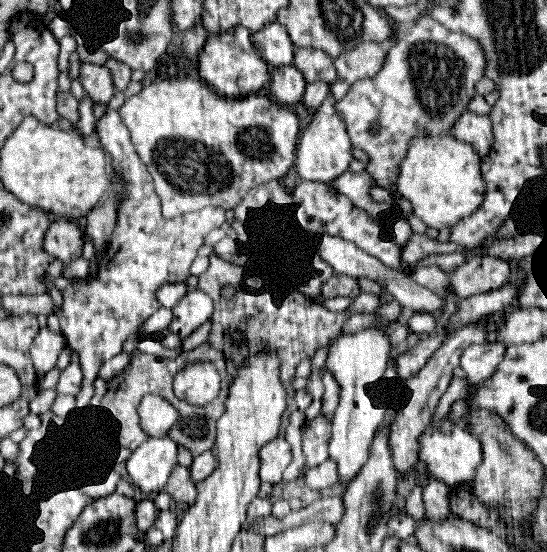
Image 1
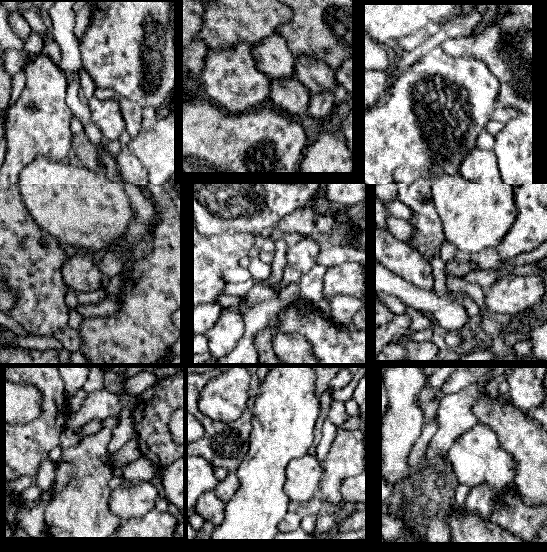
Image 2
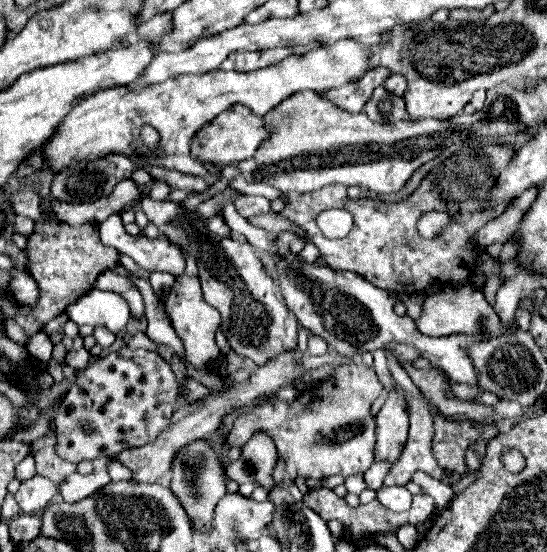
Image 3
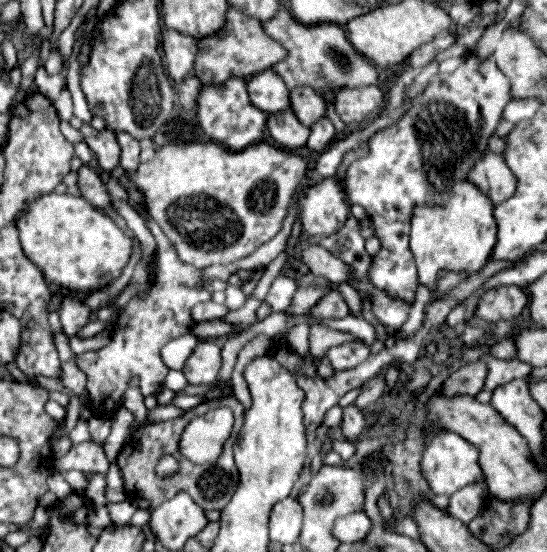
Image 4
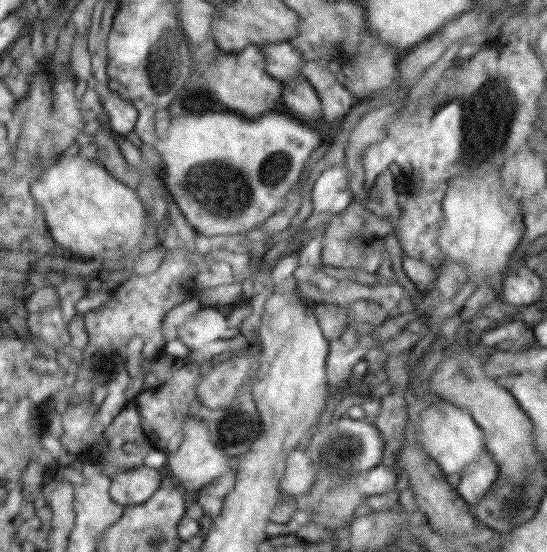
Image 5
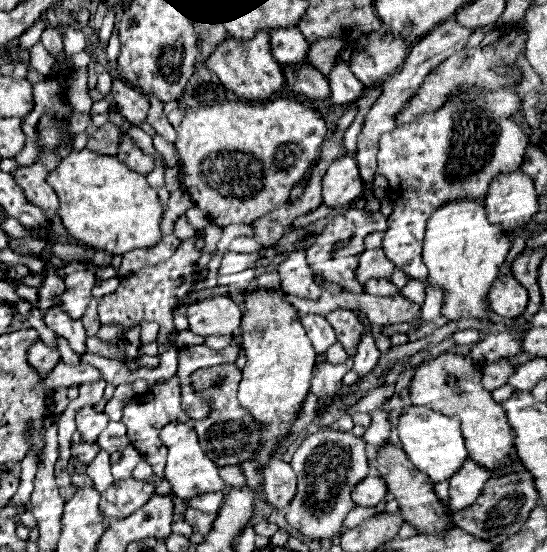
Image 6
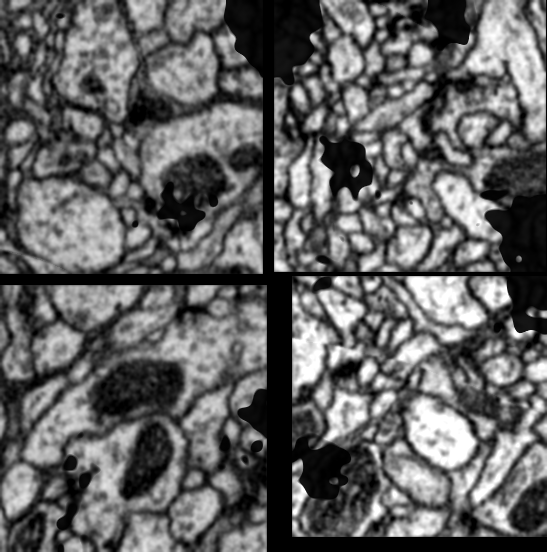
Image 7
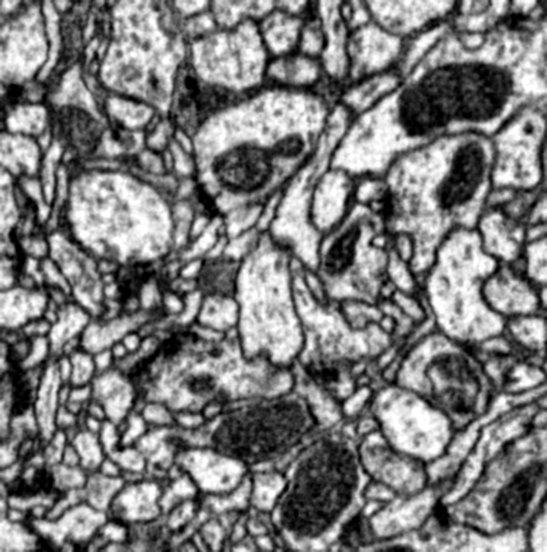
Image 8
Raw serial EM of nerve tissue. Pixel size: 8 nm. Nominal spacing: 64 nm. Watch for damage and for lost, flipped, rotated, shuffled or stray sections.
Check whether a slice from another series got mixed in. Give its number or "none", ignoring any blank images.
3

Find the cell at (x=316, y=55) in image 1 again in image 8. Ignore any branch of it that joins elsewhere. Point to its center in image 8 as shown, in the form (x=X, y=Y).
(x=312, y=41)

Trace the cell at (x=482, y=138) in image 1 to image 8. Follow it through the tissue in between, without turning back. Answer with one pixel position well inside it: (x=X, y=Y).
(x=503, y=236)

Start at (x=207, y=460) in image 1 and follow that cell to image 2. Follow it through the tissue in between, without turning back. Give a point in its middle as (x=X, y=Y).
(x=225, y=490)

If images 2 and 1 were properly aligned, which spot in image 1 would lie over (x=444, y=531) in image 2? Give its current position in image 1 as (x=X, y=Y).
(x=399, y=515)

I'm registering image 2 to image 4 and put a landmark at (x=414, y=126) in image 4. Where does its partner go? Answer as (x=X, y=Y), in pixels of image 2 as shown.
(x=412, y=106)

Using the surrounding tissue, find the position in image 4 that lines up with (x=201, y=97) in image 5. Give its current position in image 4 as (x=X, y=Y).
(x=183, y=130)

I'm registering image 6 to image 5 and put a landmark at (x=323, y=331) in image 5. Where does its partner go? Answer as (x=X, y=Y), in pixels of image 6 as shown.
(x=311, y=342)

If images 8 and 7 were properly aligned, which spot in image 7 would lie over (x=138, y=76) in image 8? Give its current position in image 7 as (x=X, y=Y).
(x=89, y=89)

